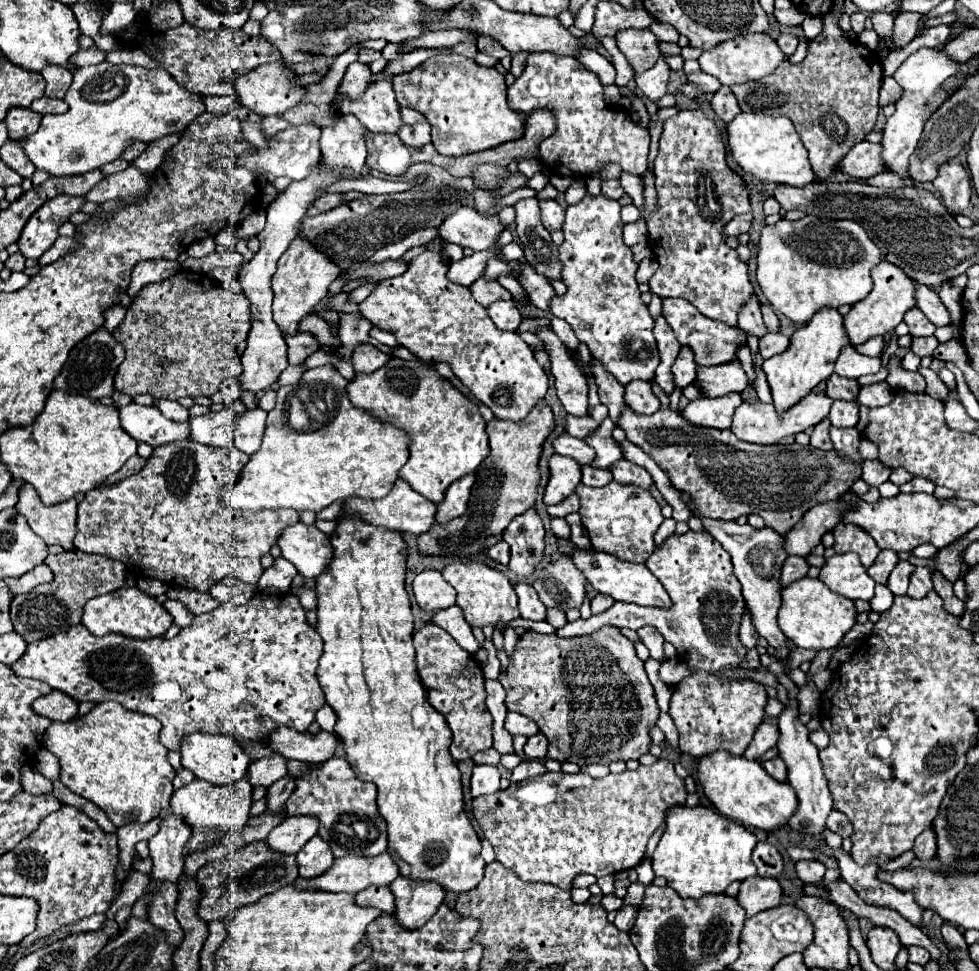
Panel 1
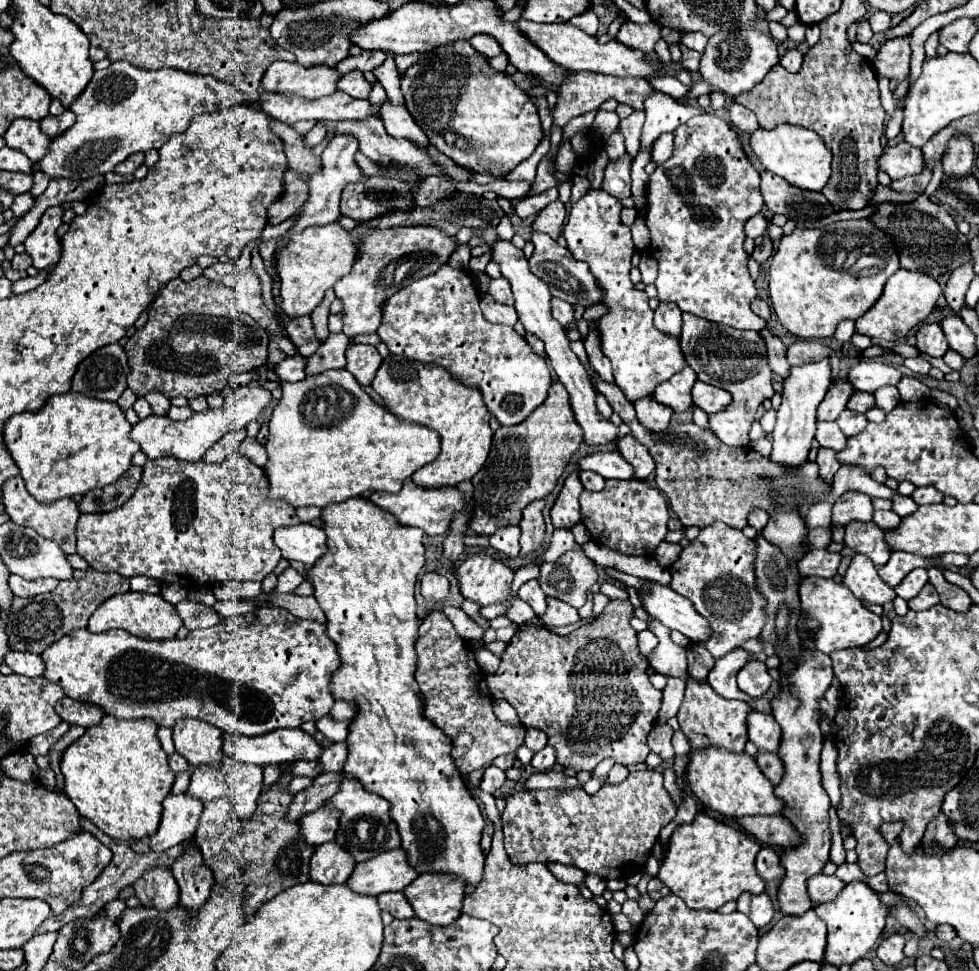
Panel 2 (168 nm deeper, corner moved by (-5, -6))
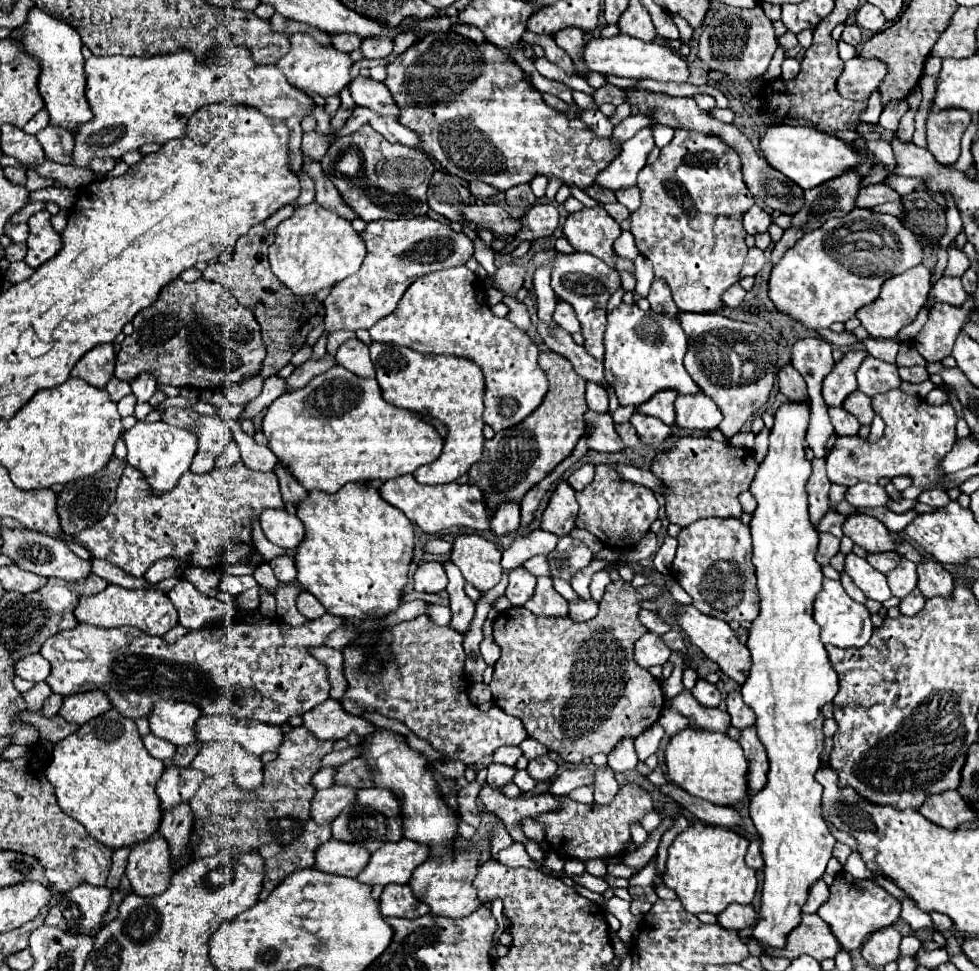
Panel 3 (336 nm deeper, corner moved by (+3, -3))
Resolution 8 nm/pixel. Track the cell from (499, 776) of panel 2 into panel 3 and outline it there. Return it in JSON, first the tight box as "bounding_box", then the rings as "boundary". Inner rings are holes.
{"bounding_box":[486,763,516,787],"boundary":[[[492,763],[492,765],[488,767],[486,783],[488,783],[488,785],[492,785],[492,787],[504,787],[506,783],[512,783],[514,773],[516,773],[516,769],[514,769],[514,767],[500,765],[500,763]]]}

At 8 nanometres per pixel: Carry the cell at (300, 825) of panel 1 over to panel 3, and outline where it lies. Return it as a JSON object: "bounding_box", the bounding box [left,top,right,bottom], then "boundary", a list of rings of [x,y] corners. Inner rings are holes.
{"bounding_box":[312,785,356,823],"boundary":[[[332,785],[322,789],[312,799],[312,817],[316,823],[330,823],[356,799],[356,789],[346,785]]]}

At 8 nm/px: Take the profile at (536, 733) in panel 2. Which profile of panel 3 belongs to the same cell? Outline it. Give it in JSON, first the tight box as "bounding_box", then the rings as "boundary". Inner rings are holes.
{"bounding_box":[520,739,548,761],"boundary":[[[524,739],[524,743],[520,743],[520,749],[524,751],[524,757],[528,759],[528,761],[532,761],[532,759],[536,759],[536,757],[542,757],[542,755],[546,755],[548,753],[548,749],[542,745],[542,743],[538,743],[536,739]]]}

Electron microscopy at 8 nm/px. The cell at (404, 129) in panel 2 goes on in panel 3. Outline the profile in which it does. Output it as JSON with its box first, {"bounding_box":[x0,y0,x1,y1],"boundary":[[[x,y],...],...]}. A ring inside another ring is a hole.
{"bounding_box":[350,75,398,115],"boundary":[[[358,75],[350,83],[350,95],[354,97],[356,105],[368,107],[372,111],[380,111],[380,115],[398,115],[396,101],[384,83],[378,83],[370,77]]]}

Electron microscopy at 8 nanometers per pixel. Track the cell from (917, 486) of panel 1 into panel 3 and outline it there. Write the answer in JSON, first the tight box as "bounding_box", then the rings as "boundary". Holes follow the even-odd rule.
{"bounding_box":[918,487,952,507],"boundary":[[[934,487],[934,489],[930,489],[930,491],[924,491],[924,493],[918,497],[918,501],[920,501],[920,503],[928,503],[928,505],[932,505],[932,507],[944,507],[944,505],[948,505],[952,499],[948,497],[946,489]]]}

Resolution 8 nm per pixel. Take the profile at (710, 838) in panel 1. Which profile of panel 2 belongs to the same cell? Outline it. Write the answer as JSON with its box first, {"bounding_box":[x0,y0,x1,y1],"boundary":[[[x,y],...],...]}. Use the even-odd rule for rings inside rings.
{"bounding_box":[658,812,766,910],"boundary":[[[698,812],[690,824],[680,824],[674,830],[658,878],[672,890],[672,894],[680,896],[688,908],[718,910],[724,902],[738,900],[742,892],[764,892],[766,882],[754,868],[760,848],[760,842],[750,834]]]}

